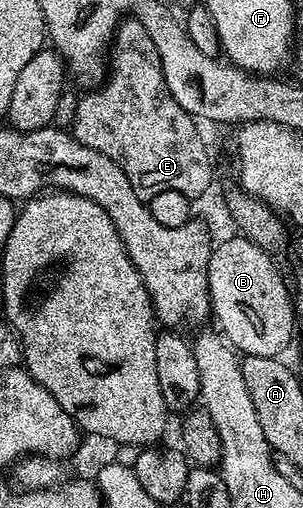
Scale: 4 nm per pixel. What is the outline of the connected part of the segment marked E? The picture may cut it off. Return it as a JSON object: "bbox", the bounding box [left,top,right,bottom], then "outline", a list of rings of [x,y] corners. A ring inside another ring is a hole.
{"bbox":[70,19,213,202],"outline":[[[124,19],[115,30],[113,47],[109,52],[110,76],[112,72],[111,80],[109,76],[109,78],[102,81],[101,86],[88,91],[91,92],[88,96],[86,94],[80,95],[77,102],[76,117],[73,118],[70,131],[73,133],[75,139],[80,140],[85,146],[89,146],[93,150],[105,154],[105,158],[113,158],[113,162],[117,162],[117,166],[121,166],[121,170],[125,170],[125,178],[129,178],[129,186],[133,186],[133,190],[137,193],[140,200],[150,202],[157,194],[161,194],[161,190],[177,190],[181,194],[194,198],[203,194],[205,190],[208,190],[213,181],[213,175],[211,175],[211,156],[207,153],[207,148],[203,145],[202,138],[199,137],[200,125],[197,123],[195,117],[187,113],[186,107],[180,101],[179,104],[175,101],[176,93],[165,82],[165,74],[161,66],[161,54],[157,54],[157,46],[149,34],[146,23],[142,19],[139,19],[140,21],[131,19]]]}

